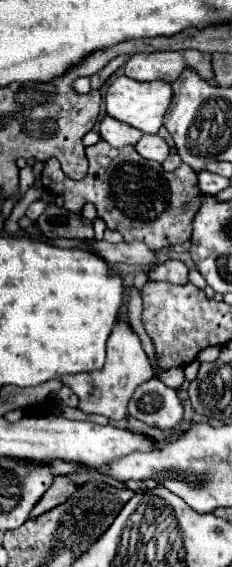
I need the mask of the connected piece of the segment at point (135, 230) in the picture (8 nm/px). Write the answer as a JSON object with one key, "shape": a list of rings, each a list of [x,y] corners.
{"shape":[[[106,141],[88,147],[86,155],[90,169],[80,181],[66,177],[56,159],[46,161],[42,169],[44,189],[60,195],[68,211],[82,213],[82,207],[92,203],[108,229],[120,231],[124,241],[142,241],[152,251],[186,243],[192,237],[194,211],[188,207],[198,201],[200,191],[196,185],[196,173],[192,173],[188,165],[180,165],[176,171],[168,173],[160,163],[140,157],[132,145],[114,149]]]}

